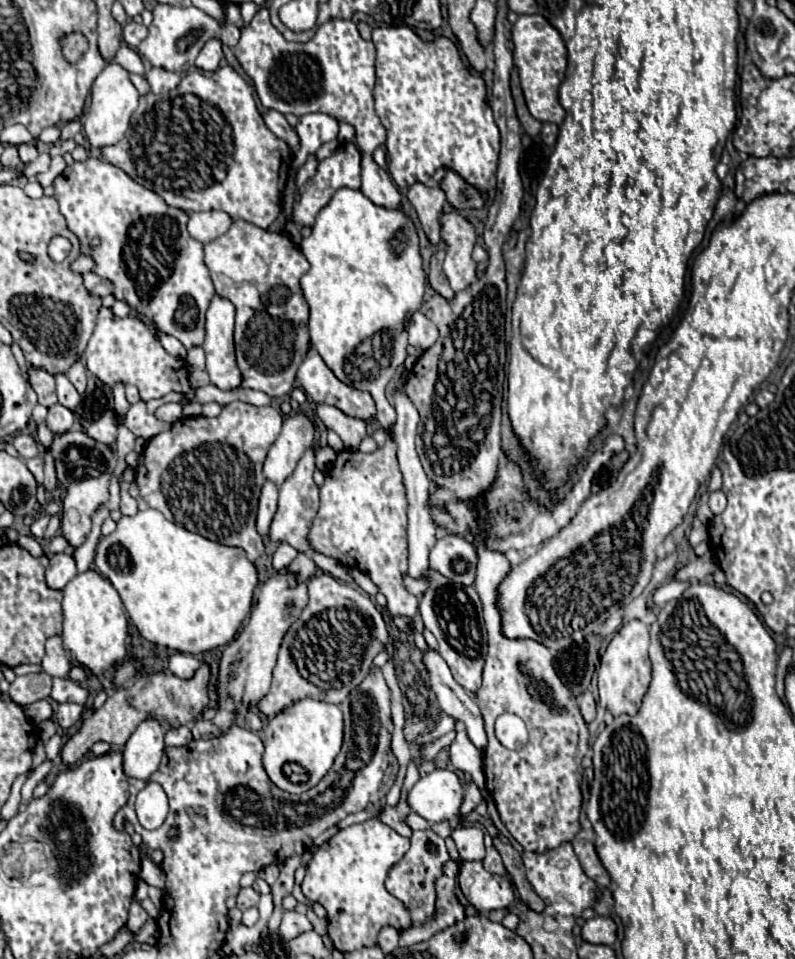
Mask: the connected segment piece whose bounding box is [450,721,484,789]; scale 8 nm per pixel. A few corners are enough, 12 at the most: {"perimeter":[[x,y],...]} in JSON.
{"perimeter":[[456,721],[450,745],[452,765],[484,787],[482,753],[470,743],[466,725]]}

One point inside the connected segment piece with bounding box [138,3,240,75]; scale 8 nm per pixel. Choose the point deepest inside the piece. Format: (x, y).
(177, 34)

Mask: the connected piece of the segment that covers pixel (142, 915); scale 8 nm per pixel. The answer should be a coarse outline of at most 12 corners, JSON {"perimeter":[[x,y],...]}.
{"perimeter":[[132,903],[126,927],[138,931],[148,915],[140,903]]}

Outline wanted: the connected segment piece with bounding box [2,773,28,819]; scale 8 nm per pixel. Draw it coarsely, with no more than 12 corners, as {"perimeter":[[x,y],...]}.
{"perimeter":[[20,775],[12,785],[12,795],[2,807],[2,817],[18,813],[20,789],[28,775]]}

